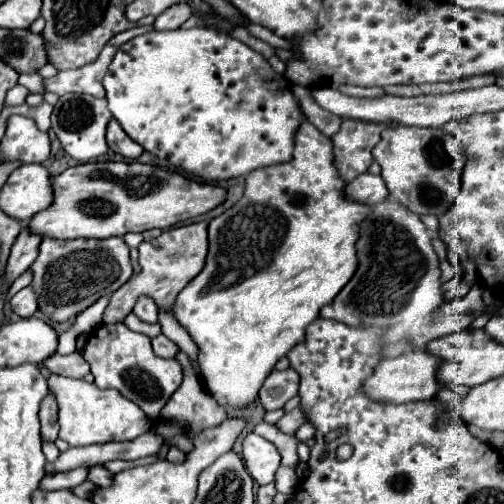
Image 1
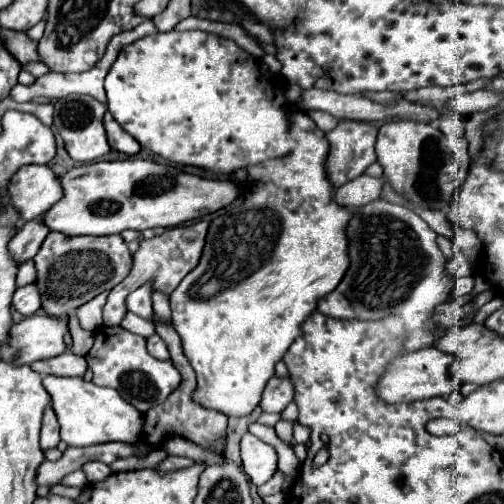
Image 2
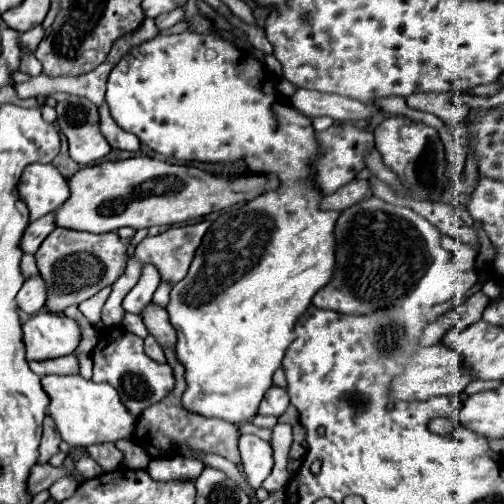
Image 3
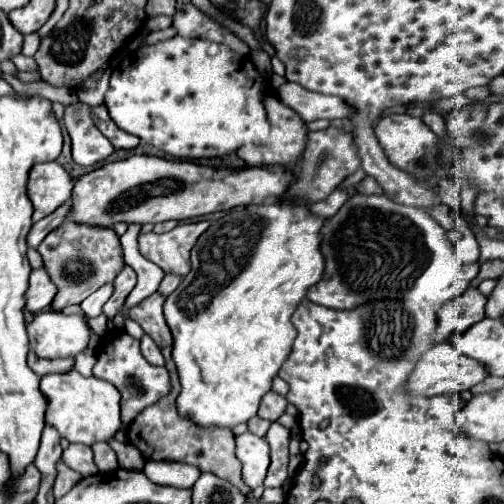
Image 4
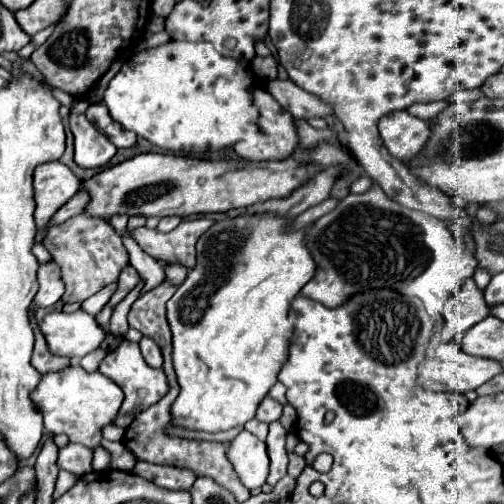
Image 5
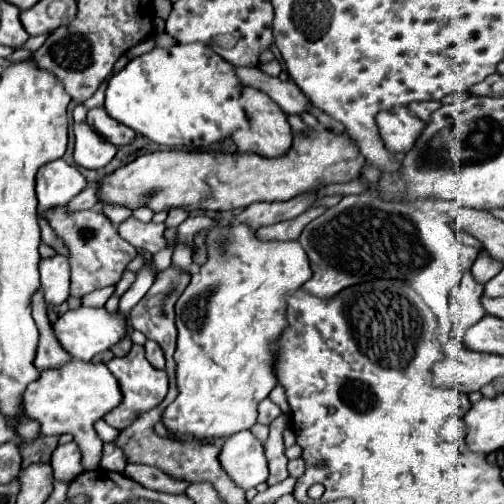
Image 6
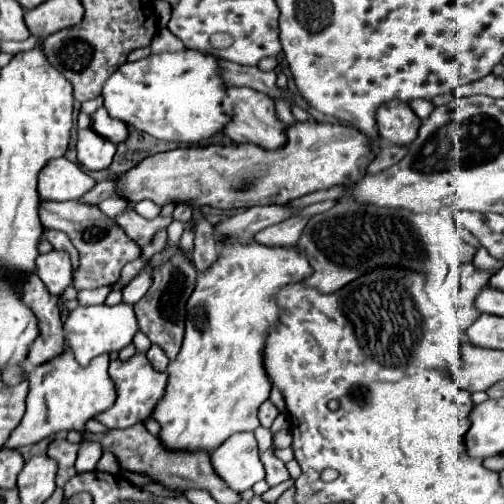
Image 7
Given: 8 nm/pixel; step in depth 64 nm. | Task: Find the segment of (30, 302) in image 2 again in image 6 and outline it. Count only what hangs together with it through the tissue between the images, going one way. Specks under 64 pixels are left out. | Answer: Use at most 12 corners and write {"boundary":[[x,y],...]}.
{"boundary":[[62,254],[40,260],[46,304],[68,298],[70,276]]}

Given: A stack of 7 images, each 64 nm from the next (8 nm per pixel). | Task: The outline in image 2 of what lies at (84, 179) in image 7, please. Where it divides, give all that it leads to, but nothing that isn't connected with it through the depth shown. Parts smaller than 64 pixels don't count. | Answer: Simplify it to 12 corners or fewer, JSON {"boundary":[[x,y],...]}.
{"boundary":[[22,166],[8,182],[8,204],[40,218],[62,196],[58,176]]}

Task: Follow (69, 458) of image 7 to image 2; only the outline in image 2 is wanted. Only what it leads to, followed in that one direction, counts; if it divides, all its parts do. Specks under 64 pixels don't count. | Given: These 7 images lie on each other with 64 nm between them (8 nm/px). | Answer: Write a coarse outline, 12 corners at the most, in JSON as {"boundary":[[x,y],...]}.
{"boundary":[[88,462],[82,470],[90,484],[104,482],[112,470],[102,462]]}

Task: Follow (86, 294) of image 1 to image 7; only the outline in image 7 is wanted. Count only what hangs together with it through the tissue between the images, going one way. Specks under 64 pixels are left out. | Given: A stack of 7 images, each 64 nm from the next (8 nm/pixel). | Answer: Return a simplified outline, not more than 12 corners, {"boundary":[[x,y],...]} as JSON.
{"boundary":[[40,204],[78,250],[74,288],[114,286],[140,256],[98,206]]}

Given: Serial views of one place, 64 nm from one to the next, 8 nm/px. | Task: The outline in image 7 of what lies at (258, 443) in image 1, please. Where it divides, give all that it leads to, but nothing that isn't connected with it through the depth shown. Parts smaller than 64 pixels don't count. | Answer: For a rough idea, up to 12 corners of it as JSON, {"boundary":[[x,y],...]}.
{"boundary":[[252,432],[212,452],[216,474],[236,492],[266,478]]}

